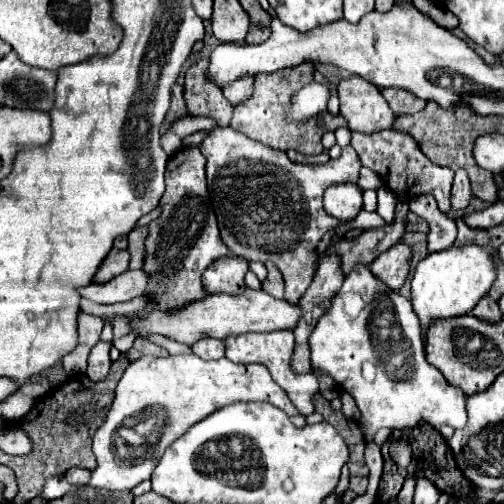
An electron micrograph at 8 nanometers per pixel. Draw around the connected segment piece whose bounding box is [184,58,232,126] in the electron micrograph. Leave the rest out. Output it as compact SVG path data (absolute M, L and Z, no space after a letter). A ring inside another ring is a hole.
M200 58L186 72L186 84L184 84L186 112L190 116L208 116L214 118L218 126L228 126L232 118L232 104L226 100L220 88L216 88L212 82L206 80L206 68L208 68L208 58Z

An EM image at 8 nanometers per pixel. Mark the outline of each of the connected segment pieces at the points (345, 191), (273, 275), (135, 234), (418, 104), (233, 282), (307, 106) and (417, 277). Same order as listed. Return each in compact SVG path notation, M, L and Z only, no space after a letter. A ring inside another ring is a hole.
M336 184L324 192L326 214L340 222L352 222L362 210L362 190L356 184Z
M270 261L265 263L268 270L267 278L262 282L262 290L277 299L284 297L285 285L282 274L278 268Z
M140 226L128 234L128 252L130 252L130 270L138 270L144 266L144 240L148 236L148 228Z
M384 88L382 96L386 98L388 106L392 108L392 112L396 116L400 116L400 114L416 114L426 106L424 100L420 100L418 96L412 96L410 92L404 92L402 88Z
M220 258L204 272L202 282L206 294L240 294L244 292L244 274L248 272L248 262L242 258Z
M312 82L312 84L304 86L292 98L288 116L290 116L290 120L304 122L304 120L320 114L322 110L326 110L326 104L328 104L328 86L320 86L318 82Z
M452 246L442 252L428 254L414 272L412 278L412 306L420 318L422 328L428 328L434 320L470 314L476 302L488 292L496 280L496 248L492 246Z

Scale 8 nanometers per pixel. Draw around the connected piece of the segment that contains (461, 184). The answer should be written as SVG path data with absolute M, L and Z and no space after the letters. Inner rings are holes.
M458 170L454 176L452 184L452 208L454 210L464 210L472 200L472 190L470 190L470 180L464 170Z

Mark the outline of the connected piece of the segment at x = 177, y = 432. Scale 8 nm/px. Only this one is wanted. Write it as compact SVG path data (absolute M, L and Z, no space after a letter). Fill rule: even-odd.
M196 354L188 356L142 356L134 360L122 374L118 386L116 386L116 396L110 406L110 412L104 420L104 424L96 430L92 450L96 454L98 466L92 472L90 486L94 488L106 488L106 490L132 490L144 480L150 480L152 470L156 468L160 456L164 450L172 444L172 440L180 438L190 426L196 422L204 420L210 416L214 410L234 404L234 402L270 402L278 408L282 408L288 416L298 414L294 404L288 400L286 392L272 380L268 368L262 364L234 364L226 358L220 360L202 360ZM148 406L160 406L166 414L164 428L160 434L160 440L154 448L152 454L144 458L144 462L134 460L112 460L114 452L114 434L122 426L122 420L128 416L134 416Z

